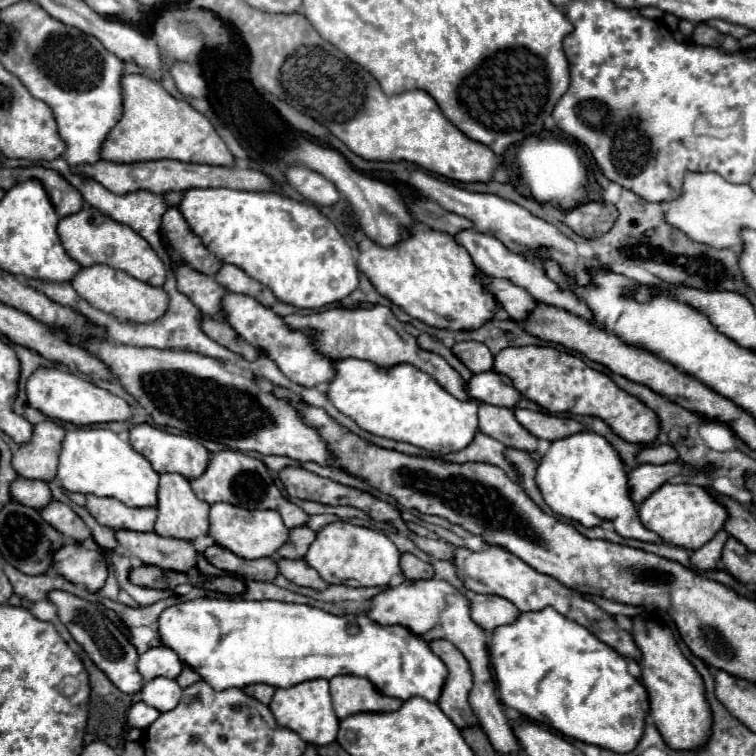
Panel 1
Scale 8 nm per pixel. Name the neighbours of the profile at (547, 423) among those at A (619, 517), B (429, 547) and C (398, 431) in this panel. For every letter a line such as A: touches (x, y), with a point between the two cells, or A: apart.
A: touches (567, 436)
B: apart
C: apart

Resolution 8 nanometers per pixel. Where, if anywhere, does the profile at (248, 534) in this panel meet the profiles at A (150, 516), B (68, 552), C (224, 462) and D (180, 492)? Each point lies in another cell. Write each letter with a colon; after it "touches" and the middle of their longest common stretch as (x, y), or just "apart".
A: apart
B: apart
C: touches (255, 509)
D: touches (208, 520)

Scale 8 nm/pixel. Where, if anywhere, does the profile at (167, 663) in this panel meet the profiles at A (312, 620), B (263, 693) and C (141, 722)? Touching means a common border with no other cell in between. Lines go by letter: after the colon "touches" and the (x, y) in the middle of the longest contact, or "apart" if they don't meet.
A: touches (176, 653)
B: apart
C: apart

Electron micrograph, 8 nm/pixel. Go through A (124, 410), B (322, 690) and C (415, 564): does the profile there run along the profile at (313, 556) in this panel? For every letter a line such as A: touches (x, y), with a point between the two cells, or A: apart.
A: apart
B: apart
C: touches (399, 564)

